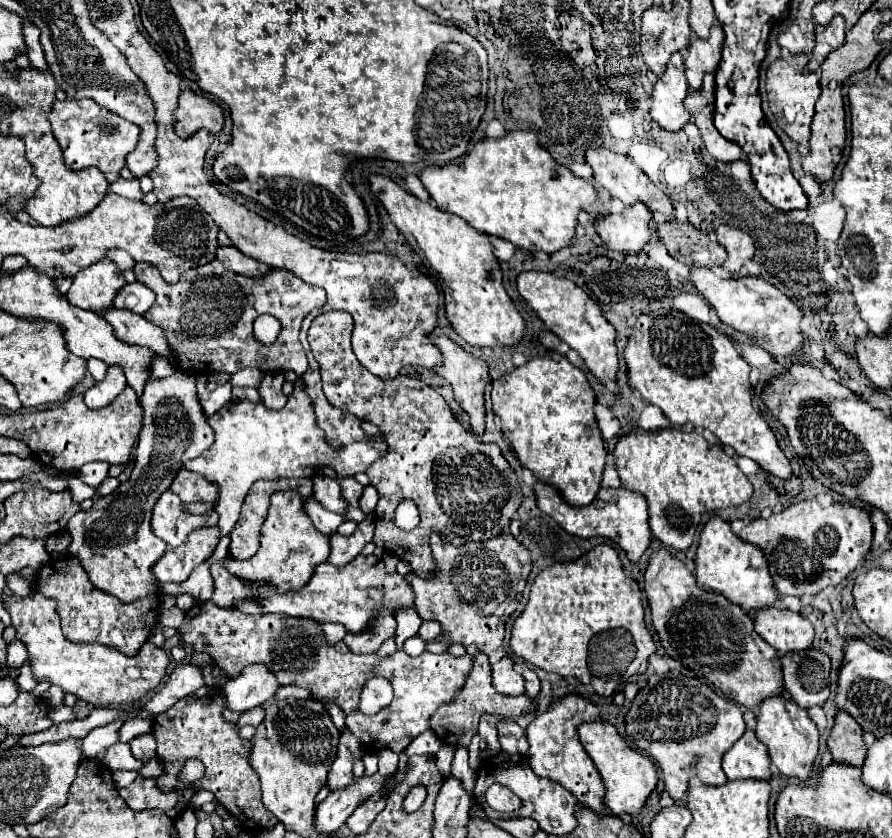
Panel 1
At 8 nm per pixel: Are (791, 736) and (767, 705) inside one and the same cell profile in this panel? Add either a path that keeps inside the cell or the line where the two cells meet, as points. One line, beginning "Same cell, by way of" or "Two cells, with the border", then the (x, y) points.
Same cell, by way of (779, 712)

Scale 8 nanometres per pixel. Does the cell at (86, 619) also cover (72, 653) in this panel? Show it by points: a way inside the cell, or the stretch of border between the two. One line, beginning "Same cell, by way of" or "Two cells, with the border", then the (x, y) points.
Two cells, with the border (53, 599), (57, 601), (56, 611), (59, 614), (62, 631), (67, 640), (74, 643), (104, 644), (109, 646), (109, 648), (116, 648), (117, 650)

